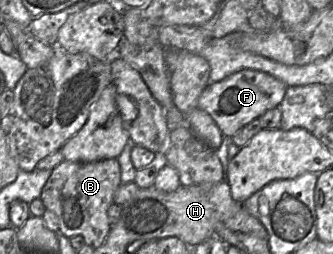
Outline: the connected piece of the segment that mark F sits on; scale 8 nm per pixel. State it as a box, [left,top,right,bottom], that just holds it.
[198,69,287,138]

